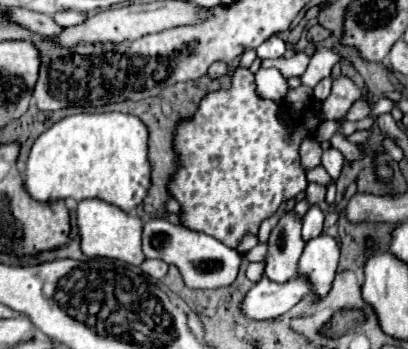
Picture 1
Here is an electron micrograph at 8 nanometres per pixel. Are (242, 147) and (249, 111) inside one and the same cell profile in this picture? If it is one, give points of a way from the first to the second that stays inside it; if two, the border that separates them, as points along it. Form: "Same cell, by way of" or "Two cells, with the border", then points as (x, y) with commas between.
Same cell, by way of (240, 127)

